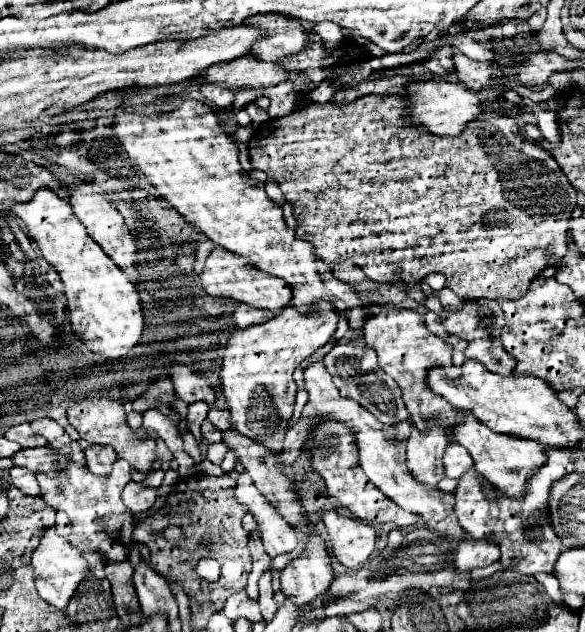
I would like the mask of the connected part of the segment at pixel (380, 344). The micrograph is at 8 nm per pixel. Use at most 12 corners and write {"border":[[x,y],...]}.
{"border":[[389,308],[369,316],[363,340],[395,378],[411,420],[459,422],[425,386],[431,366],[461,376],[451,346],[421,314]]}

